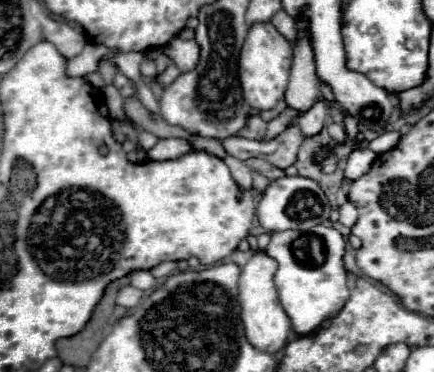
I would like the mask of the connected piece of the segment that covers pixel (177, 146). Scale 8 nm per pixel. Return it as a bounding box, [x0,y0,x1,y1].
[148,138,192,160]

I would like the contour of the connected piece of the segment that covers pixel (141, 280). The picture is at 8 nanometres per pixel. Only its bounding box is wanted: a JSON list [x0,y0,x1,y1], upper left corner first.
[130,270,156,290]

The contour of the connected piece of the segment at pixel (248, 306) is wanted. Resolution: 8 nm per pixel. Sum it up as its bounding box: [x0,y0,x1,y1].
[238,250,290,354]

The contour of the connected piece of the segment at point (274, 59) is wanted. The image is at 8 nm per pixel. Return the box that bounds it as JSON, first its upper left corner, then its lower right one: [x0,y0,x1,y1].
[238,22,292,110]

